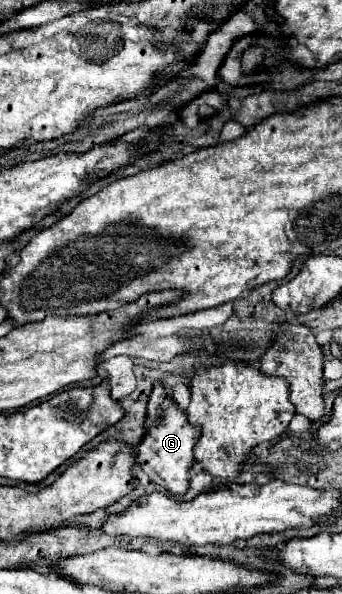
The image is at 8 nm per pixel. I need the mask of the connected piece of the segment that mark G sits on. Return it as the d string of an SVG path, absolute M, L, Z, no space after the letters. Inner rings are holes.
M156 384L150 402L148 402L148 418L146 418L146 434L144 440L136 446L136 456L140 468L146 472L150 482L166 488L174 496L182 496L188 492L188 470L194 462L194 444L198 442L198 428L190 426L186 420L186 412L182 412L174 402L172 396L162 388L162 384Z

